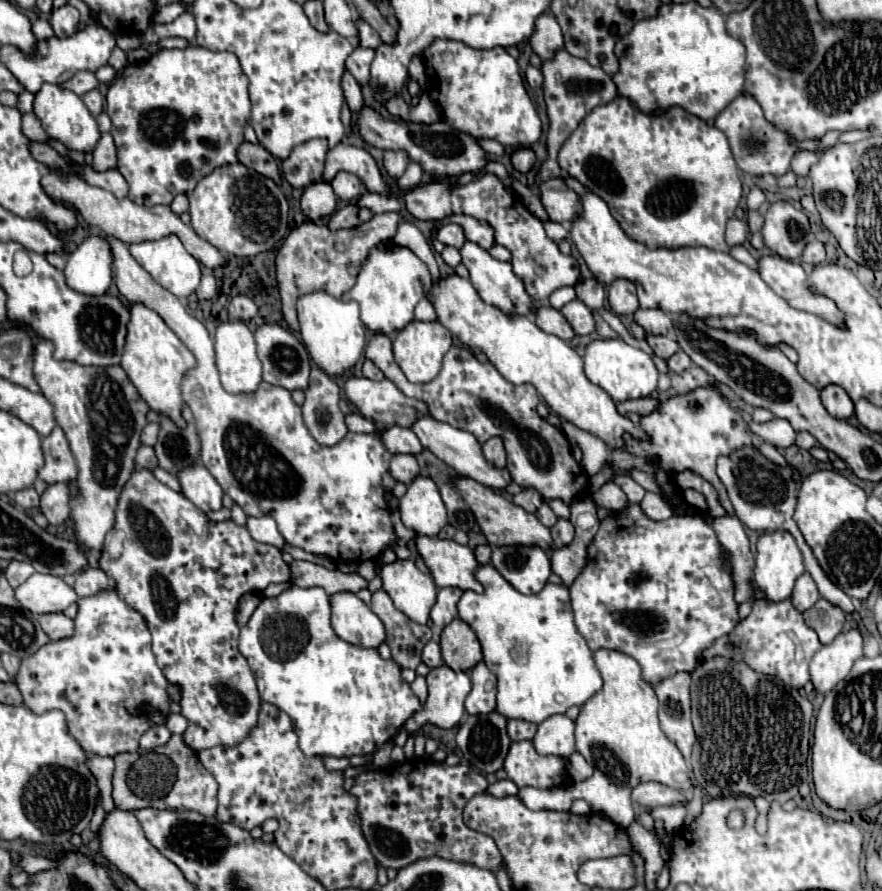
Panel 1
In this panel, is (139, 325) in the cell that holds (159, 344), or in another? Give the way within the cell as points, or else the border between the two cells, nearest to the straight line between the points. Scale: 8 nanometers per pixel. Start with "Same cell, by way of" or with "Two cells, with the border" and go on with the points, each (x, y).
Same cell, by way of (160, 342)

